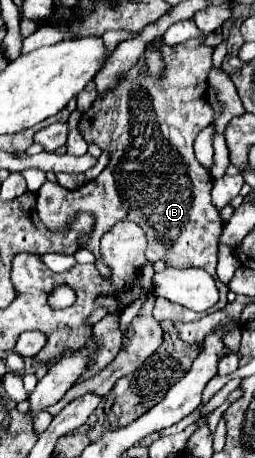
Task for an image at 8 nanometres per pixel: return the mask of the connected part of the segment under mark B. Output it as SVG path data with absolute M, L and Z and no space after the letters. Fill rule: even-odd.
M188 39L174 47L166 43L158 43L158 51L162 53L164 71L160 75L150 75L146 69L144 55L138 57L134 67L120 75L114 89L98 93L96 101L86 109L80 117L78 131L88 143L96 143L102 151L110 153L110 165L100 173L98 179L86 183L78 191L66 191L58 183L46 181L38 189L38 215L42 223L52 231L66 231L66 225L74 219L78 211L90 211L96 215L94 233L90 241L86 241L86 249L96 255L95 266L102 277L110 277L111 269L100 259L100 239L102 235L114 227L116 221L134 219L146 233L148 253L160 253L160 259L170 267L200 267L206 269L214 279L220 291L220 301L204 313L212 313L222 309L228 301L228 287L216 275L218 261L218 237L222 233L220 213L210 203L212 181L208 171L194 157L194 139L215 119L214 111L206 99L208 89L208 71L212 67L212 47L204 45L204 39Z

